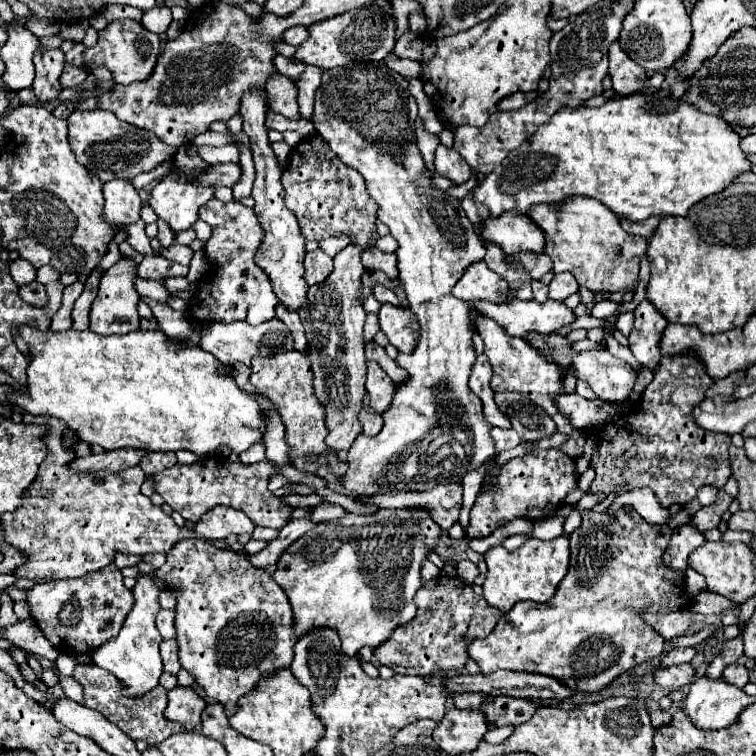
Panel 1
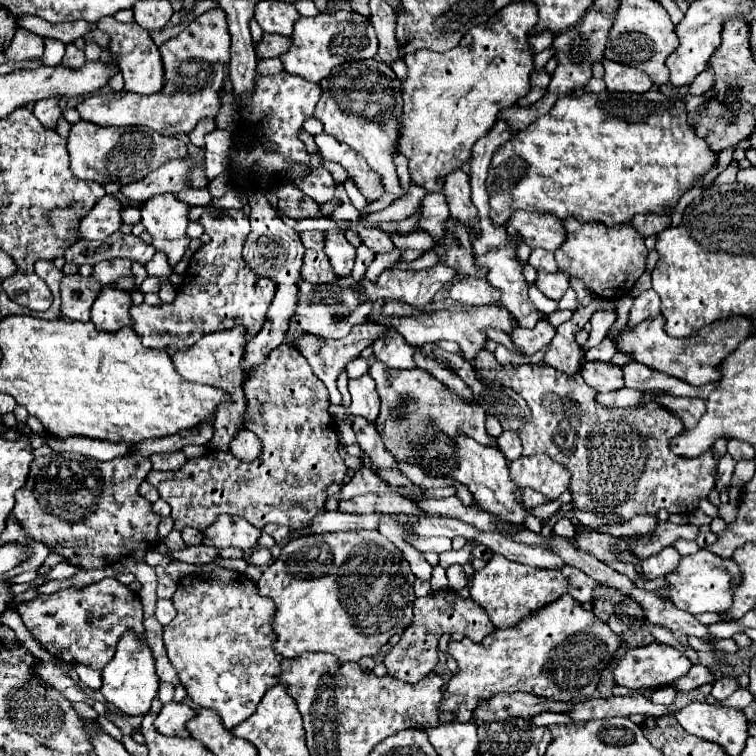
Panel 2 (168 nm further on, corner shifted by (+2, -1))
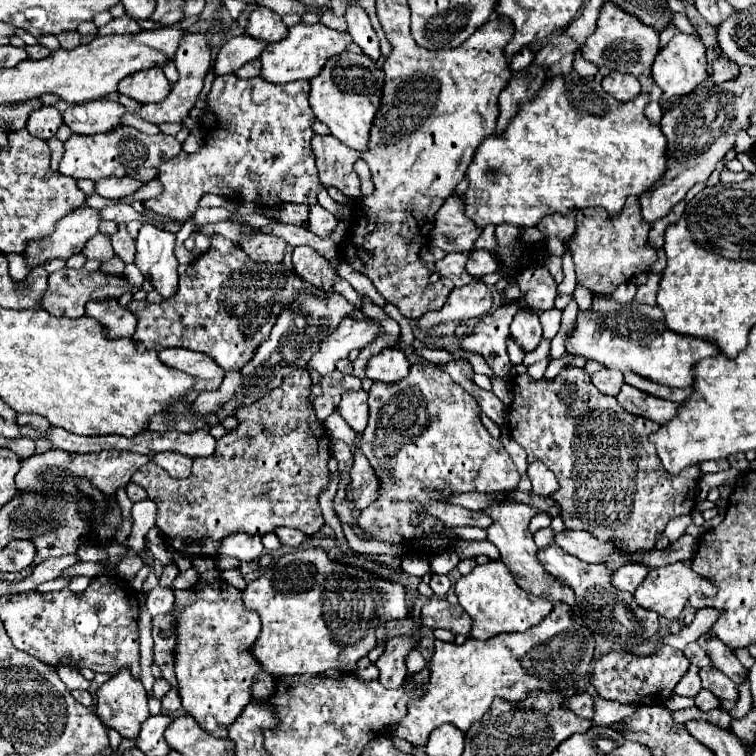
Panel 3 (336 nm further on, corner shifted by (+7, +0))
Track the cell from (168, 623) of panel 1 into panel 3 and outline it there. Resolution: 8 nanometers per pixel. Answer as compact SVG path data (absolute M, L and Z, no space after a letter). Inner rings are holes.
M156 586L154 590L148 592L148 598L146 598L146 608L150 610L152 616L158 616L158 614L166 614L170 612L174 606L174 594L170 588L160 588Z

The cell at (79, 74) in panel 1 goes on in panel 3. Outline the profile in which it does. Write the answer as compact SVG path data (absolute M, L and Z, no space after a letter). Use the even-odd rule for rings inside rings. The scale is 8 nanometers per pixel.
M66 32L66 34L58 34L60 46L64 50L74 50L76 46L80 46L80 34L78 32Z

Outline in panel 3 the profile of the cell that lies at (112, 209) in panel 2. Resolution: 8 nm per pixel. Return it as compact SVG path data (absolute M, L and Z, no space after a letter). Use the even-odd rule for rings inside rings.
M90 206L74 210L56 224L52 236L38 242L30 242L26 246L24 254L28 256L28 264L40 266L52 258L70 258L72 254L82 252L86 242L100 232L98 226L100 226L100 210Z

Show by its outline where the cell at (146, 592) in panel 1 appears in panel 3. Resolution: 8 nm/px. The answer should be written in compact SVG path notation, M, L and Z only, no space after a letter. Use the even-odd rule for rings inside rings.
M118 670L118 674L114 674L108 682L104 682L98 692L96 692L96 714L98 718L118 730L122 736L126 738L136 738L140 732L142 722L150 716L148 712L148 698L146 698L146 690L142 686L142 682L138 678L132 678L130 670Z

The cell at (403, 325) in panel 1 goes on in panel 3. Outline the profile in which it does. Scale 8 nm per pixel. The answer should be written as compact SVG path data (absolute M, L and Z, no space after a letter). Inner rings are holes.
M378 352L366 364L366 376L380 382L398 382L408 374L410 362L404 352Z

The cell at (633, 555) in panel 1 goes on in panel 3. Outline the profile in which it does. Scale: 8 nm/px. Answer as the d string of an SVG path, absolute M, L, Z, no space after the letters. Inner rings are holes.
M552 610L538 626L522 632L522 634L498 634L488 640L466 638L462 646L454 642L436 640L436 652L430 660L430 684L426 688L426 698L408 704L408 716L398 722L392 734L402 736L404 740L412 742L412 746L424 746L430 732L440 724L454 724L462 732L466 732L472 722L480 720L486 710L490 710L494 698L504 698L506 702L522 702L530 692L544 690L544 692L560 692L560 694L576 694L582 692L588 678L590 678L590 662L594 656L594 636L592 630L584 624L578 624L572 610Z

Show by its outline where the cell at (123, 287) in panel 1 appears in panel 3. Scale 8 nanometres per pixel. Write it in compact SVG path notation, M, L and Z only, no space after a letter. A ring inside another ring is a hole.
M106 298L106 302L90 302L86 304L86 316L98 320L110 336L132 336L136 330L136 318L132 312L122 308L116 298Z

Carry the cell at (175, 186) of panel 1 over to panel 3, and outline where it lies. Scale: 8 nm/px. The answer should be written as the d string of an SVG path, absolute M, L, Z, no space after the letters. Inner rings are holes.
M142 224L136 238L136 266L144 276L150 276L154 288L164 296L174 296L178 288L178 260L174 256L176 234L154 224Z

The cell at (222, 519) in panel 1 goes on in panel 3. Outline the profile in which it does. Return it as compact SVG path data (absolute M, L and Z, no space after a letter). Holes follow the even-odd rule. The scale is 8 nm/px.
M232 534L230 538L222 538L222 542L218 542L218 552L242 562L252 562L264 554L264 546L258 534Z

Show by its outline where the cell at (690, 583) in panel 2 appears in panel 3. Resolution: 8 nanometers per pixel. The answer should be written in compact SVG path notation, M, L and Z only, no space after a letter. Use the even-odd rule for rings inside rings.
M674 562L674 564L668 564L668 566L662 566L662 568L654 568L648 572L648 576L644 578L644 582L638 586L638 590L634 592L634 598L640 606L646 606L648 610L654 610L658 612L660 616L668 618L668 620L676 620L680 618L682 610L686 608L688 604L688 598L692 594L706 594L706 596L714 596L714 582L710 582L708 578L702 578L700 574L696 574L692 570L692 566L684 564L684 562Z

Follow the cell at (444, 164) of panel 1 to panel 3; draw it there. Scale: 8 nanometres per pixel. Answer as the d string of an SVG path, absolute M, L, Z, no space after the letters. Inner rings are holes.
M450 194L450 198L442 204L436 214L434 230L430 232L430 244L442 248L444 252L468 252L474 250L476 240L480 236L480 228L476 228L470 218L464 214L466 200L462 194Z

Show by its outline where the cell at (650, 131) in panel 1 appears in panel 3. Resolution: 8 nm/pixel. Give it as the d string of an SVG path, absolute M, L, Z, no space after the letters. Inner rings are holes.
M576 72L552 78L548 84L542 86L536 100L520 106L516 118L508 124L508 128L502 136L494 136L494 138L490 136L478 146L476 156L468 168L470 188L464 194L466 196L466 216L472 218L478 228L484 228L486 224L514 224L514 226L522 226L522 228L536 226L546 214L554 214L554 212L568 214L570 210L580 210L580 208L588 208L588 206L600 206L608 212L610 218L614 218L622 210L628 196L642 196L646 190L650 190L650 186L654 186L654 182L658 182L662 178L662 174L666 174L666 136L662 134L660 126L652 124L646 118L646 114L644 114L646 106L648 106L648 94L644 94L644 92L640 92L630 102L618 102L614 96L606 94L598 82L584 80Z

